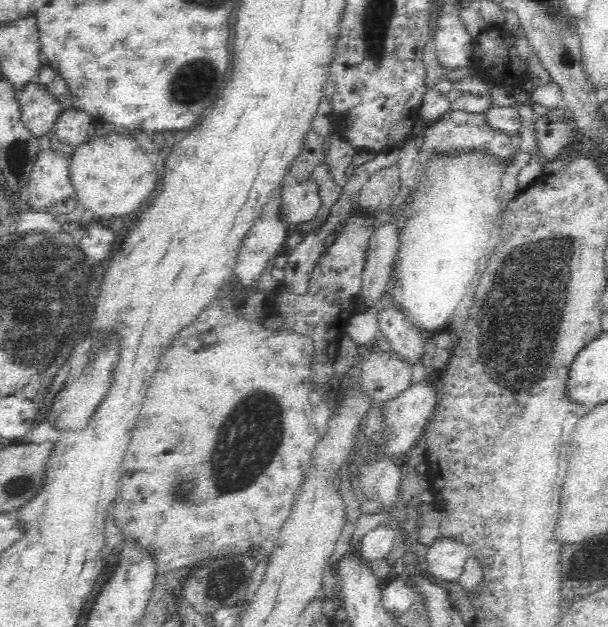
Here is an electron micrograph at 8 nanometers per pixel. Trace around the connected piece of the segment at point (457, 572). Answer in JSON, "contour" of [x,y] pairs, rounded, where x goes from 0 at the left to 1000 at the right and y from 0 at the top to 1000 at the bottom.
{"contour":[[[722,858],[702,879],[701,909],[712,915],[714,923],[752,927],[762,915],[770,882],[768,872],[758,863]]]}

